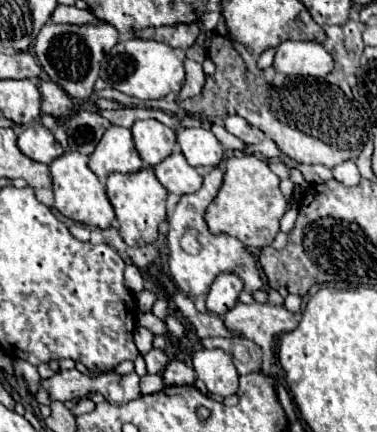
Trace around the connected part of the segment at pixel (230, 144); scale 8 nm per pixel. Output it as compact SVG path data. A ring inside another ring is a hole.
M211 124L211 130L225 148L242 151L245 149L245 143L229 133L224 126Z

